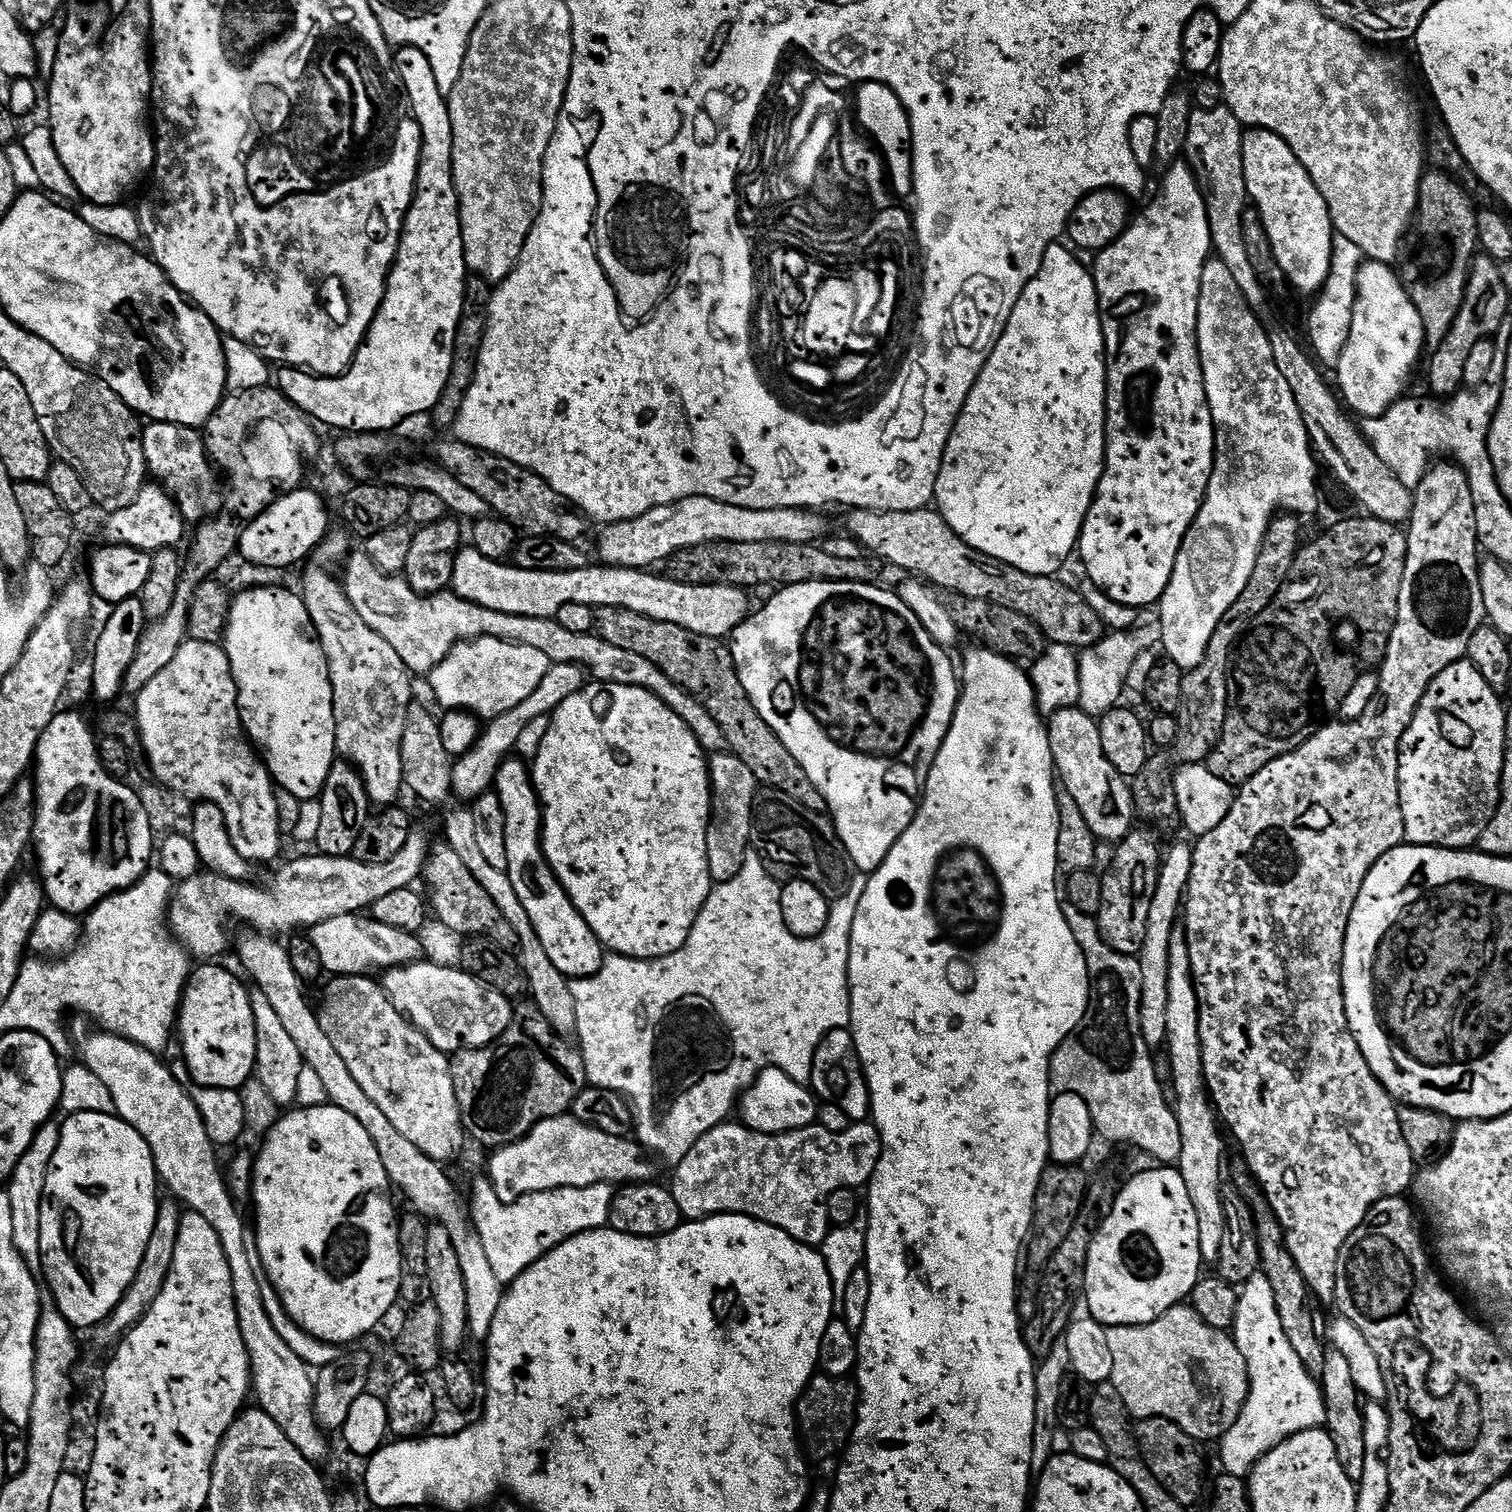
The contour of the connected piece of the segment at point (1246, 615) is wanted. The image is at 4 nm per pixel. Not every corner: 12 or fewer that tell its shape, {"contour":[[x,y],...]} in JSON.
{"contour":[[1277,515],[1206,658],[1184,673],[1181,765],[1222,738],[1234,649],[1288,580],[1299,522]]}

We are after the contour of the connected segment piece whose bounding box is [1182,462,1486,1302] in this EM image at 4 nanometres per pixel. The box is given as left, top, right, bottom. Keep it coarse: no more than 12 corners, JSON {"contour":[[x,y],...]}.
{"contour":[[1414,489],[1362,718],[1195,841],[1204,1081],[1313,1297],[1418,1171],[1348,1025],[1400,743],[1485,627],[1474,494]]}

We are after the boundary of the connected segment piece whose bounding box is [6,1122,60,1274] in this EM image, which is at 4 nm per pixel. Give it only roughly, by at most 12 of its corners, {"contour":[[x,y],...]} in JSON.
{"contour":[[43,1124],[6,1185],[14,1246],[42,1262],[42,1198],[60,1124]]}

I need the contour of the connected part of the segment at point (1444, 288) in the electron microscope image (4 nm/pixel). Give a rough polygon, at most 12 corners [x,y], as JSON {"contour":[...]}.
{"contour":[[1453,175],[1419,186],[1424,228],[1448,232],[1453,273],[1412,298],[1432,350],[1458,316],[1478,255],[1478,210]]}

